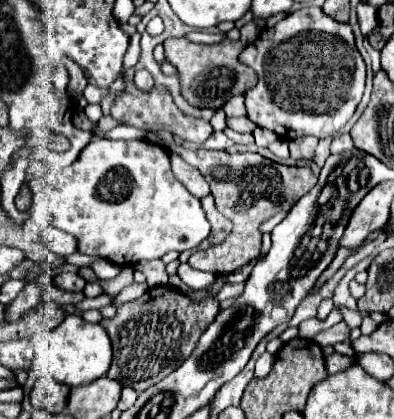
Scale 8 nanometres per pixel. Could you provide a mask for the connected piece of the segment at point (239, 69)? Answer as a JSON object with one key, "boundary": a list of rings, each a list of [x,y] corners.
{"boundary":[[[168,38],[164,42],[166,60],[178,68],[180,82],[182,82],[182,94],[188,98],[190,104],[200,108],[222,108],[224,102],[234,94],[244,94],[248,88],[256,84],[256,74],[252,68],[238,62],[240,52],[244,50],[242,42],[224,40],[220,44],[196,44],[186,38]]]}

